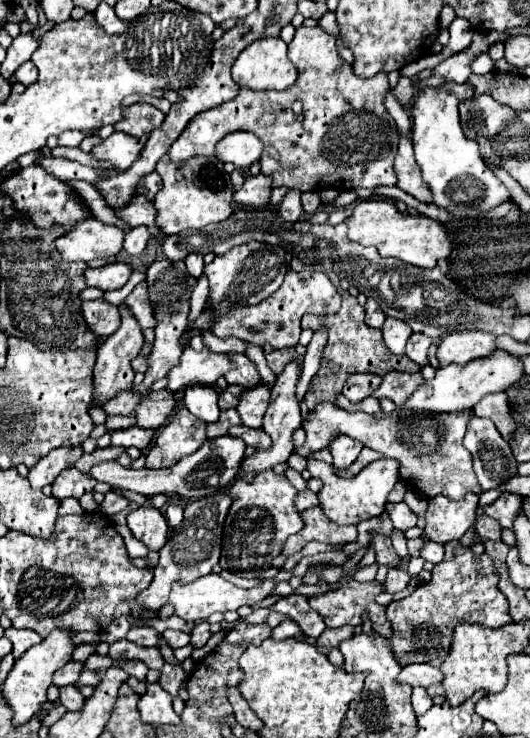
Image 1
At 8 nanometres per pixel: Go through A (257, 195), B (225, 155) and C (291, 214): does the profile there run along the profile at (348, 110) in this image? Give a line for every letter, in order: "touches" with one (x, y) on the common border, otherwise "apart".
A: touches (268, 177)
B: touches (244, 131)
C: touches (296, 189)

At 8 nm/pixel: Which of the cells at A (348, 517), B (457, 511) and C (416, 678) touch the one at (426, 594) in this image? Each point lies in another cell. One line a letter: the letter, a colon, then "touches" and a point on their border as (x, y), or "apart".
A: apart
B: touches (452, 540)
C: touches (422, 662)

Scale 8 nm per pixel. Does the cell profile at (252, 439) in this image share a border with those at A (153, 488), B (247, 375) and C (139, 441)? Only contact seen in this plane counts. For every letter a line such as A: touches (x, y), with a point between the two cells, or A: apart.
A: touches (238, 437)
B: apart
C: apart

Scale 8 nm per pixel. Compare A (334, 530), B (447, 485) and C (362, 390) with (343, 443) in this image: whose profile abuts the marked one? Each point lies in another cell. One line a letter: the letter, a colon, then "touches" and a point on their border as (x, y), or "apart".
A: apart
B: touches (349, 436)
C: apart

